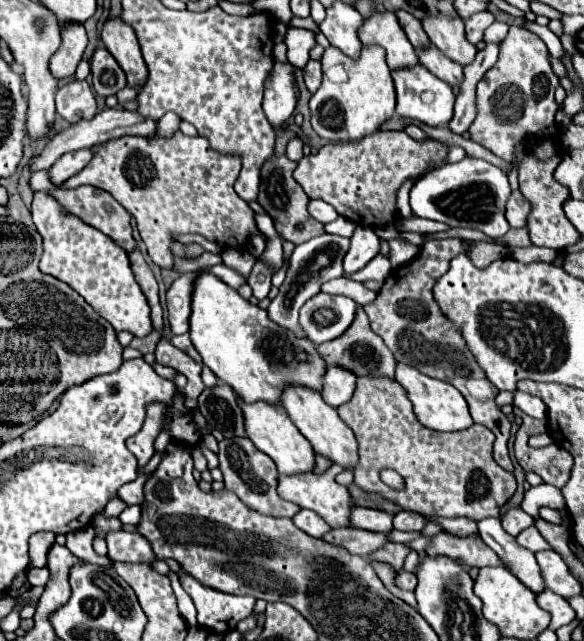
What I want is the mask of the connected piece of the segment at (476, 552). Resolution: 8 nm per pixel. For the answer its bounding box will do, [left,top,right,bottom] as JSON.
[427,532,503,568]

